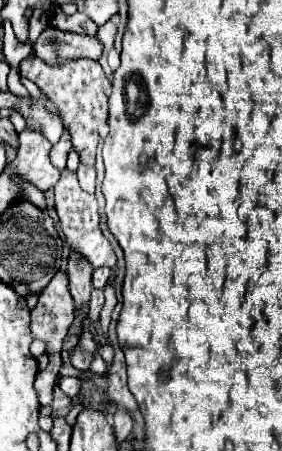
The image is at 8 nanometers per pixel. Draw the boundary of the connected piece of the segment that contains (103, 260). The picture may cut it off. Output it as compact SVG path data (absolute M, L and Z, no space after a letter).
M64 169L62 177L58 181L58 185L54 188L55 209L58 211L60 223L62 223L62 231L66 235L66 241L70 245L72 251L84 255L94 269L98 267L114 267L116 265L116 255L114 249L110 245L110 241L102 235L100 231L100 213L98 213L98 201L96 195L90 195L83 191L78 183L78 177L74 171Z

